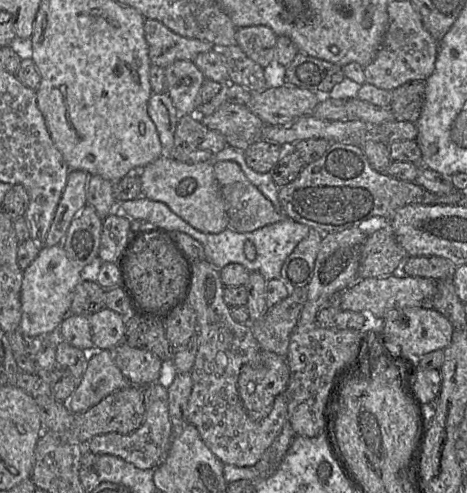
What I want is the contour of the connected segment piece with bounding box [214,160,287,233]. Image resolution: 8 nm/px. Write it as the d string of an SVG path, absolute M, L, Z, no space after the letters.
M230 160L215 162L214 175L226 204L228 228L239 233L249 233L287 218L275 210L271 201L247 179L236 162Z

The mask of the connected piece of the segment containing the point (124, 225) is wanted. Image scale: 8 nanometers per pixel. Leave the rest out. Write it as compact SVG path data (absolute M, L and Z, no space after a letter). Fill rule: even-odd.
M109 215L103 220L99 257L103 263L115 263L130 236L130 220Z

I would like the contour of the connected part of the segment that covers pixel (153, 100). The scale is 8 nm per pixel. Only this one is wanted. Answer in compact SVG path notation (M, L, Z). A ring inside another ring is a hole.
M152 93L147 103L147 112L156 126L164 156L175 147L174 132L179 112L167 93Z

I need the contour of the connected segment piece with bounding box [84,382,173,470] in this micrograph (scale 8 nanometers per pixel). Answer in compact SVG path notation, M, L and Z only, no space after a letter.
M159 382L144 388L145 419L143 424L127 435L119 433L102 434L92 438L84 447L95 455L110 454L122 458L135 467L145 469L157 468L166 458L173 440L173 428L168 412L168 392Z

